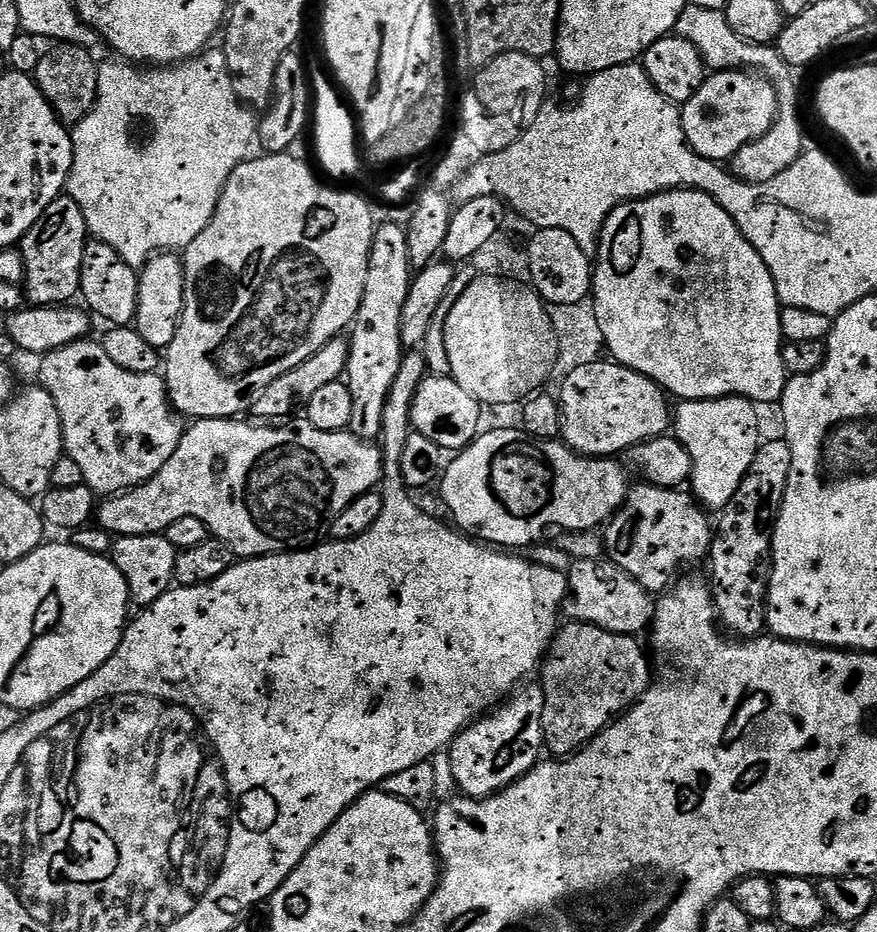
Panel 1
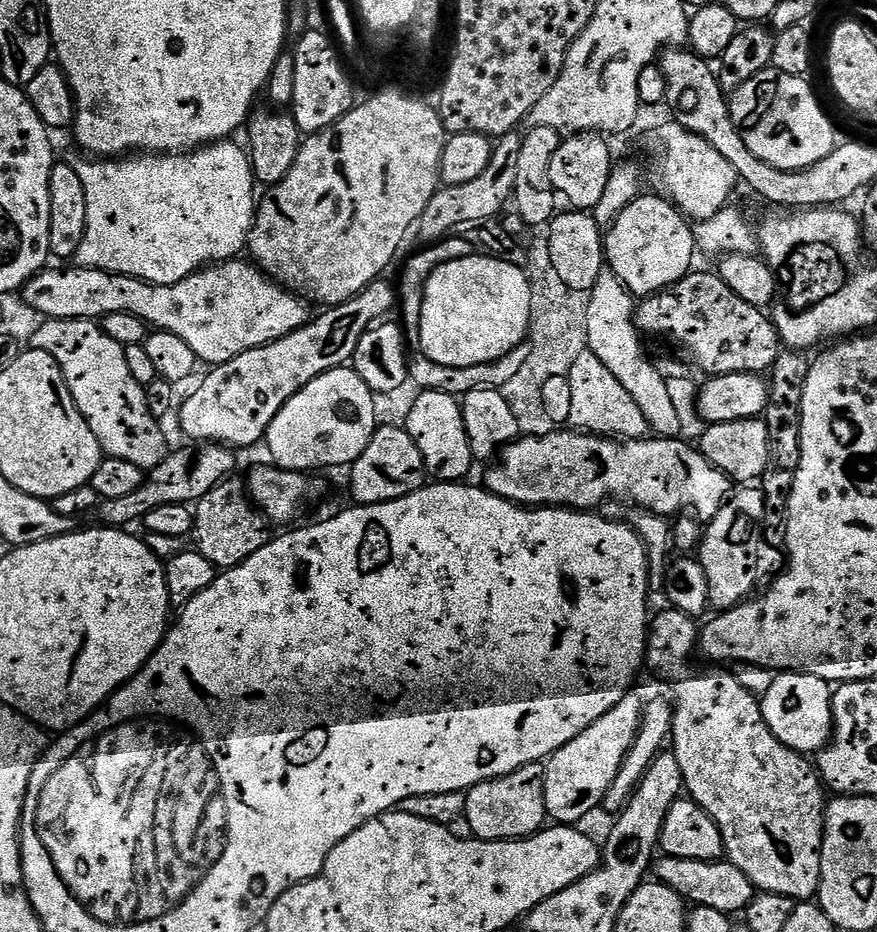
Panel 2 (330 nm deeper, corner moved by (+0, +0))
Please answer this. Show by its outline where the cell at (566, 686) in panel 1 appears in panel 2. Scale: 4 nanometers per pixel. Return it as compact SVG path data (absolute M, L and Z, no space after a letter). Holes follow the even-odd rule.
M633 690L614 706L594 726L582 730L574 742L566 742L562 750L548 757L544 769L546 782L547 819L556 824L569 826L579 825L595 808L604 803L610 786L614 786L614 778L618 778L618 770L623 766L630 746L634 746L634 738L640 729L644 717L645 697L640 697L639 691Z

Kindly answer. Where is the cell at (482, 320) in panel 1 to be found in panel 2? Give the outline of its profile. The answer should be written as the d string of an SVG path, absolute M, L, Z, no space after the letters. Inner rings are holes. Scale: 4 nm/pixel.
M487 254L446 262L426 282L419 351L442 366L455 368L501 360L529 339L531 305L532 281L524 268Z

